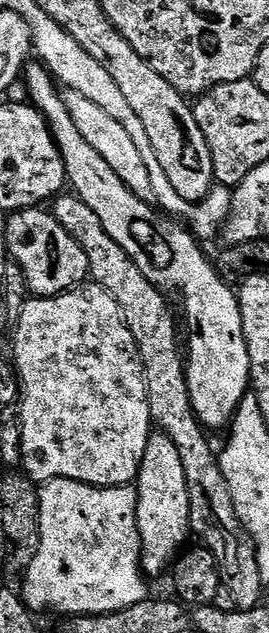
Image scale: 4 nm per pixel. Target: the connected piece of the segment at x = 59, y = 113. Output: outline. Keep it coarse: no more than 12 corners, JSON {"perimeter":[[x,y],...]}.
{"perimeter":[[42,63],[21,74],[74,196],[176,289],[191,410],[226,430],[251,383],[238,292],[190,228],[85,143]]}

